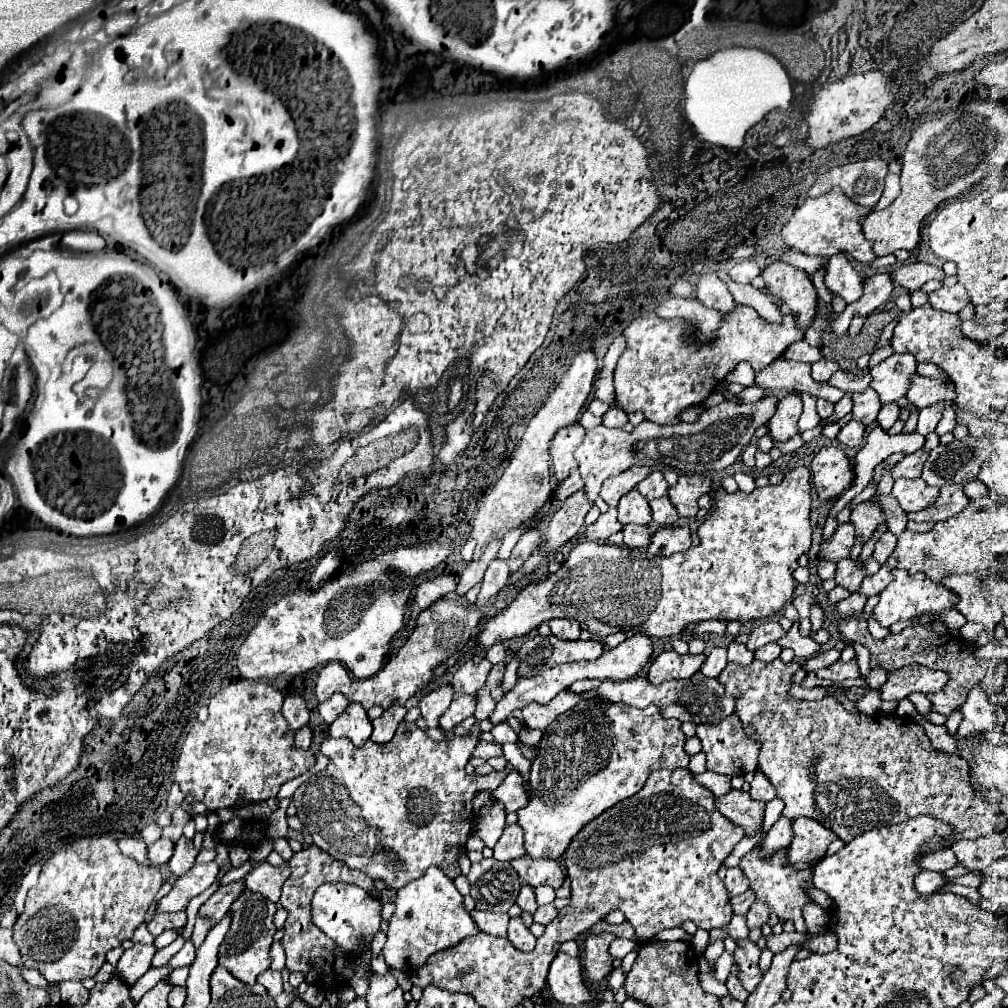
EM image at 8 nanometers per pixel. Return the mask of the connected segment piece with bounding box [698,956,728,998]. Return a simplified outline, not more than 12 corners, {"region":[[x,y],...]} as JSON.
{"region":[[704,956],[698,959],[703,990],[719,998],[727,996],[725,983],[715,979],[715,968]]}

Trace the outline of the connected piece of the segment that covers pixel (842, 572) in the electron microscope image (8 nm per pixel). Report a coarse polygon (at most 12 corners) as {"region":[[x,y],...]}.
{"region":[[852,558],[838,562],[836,584],[856,592],[866,574]]}

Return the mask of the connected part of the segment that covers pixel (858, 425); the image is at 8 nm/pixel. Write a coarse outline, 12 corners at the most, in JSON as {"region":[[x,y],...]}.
{"region":[[850,420],[840,428],[836,440],[848,448],[864,442],[866,426]]}

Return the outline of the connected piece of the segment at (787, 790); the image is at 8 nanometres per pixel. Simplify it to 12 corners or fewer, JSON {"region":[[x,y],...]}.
{"region":[[798,662],[718,682],[758,770],[844,842],[914,816],[998,826],[962,756],[898,714],[790,698]]}

